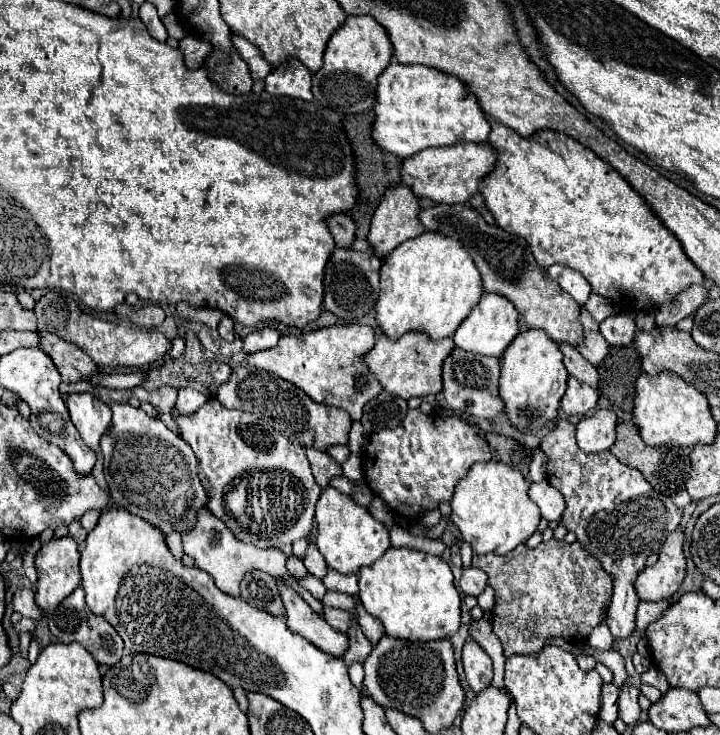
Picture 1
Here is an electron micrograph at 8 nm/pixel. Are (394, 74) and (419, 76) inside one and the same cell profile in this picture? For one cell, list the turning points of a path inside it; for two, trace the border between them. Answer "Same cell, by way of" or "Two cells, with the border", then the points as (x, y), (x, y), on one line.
Same cell, by way of (406, 72)

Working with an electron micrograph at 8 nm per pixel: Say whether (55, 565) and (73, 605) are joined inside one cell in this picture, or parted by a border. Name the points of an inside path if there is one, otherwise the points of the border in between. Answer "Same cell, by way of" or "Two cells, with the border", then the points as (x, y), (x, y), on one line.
Two cells, with the border (44, 616), (53, 613), (58, 604), (64, 598), (71, 596), (74, 590), (81, 585)

